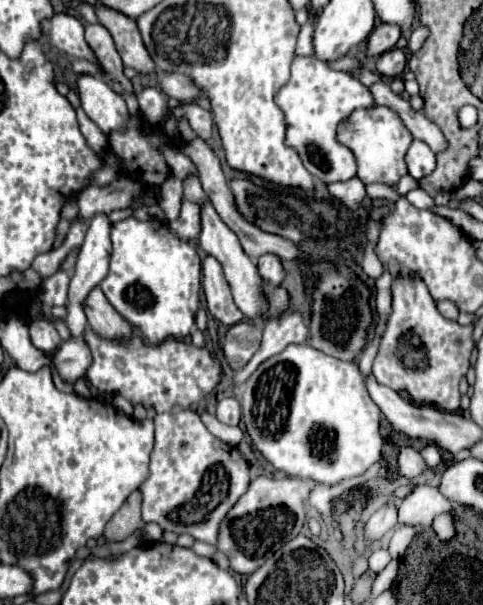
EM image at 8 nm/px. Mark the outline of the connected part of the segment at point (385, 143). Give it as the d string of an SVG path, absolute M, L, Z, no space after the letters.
M385 106L373 107L373 110L357 110L345 124L341 124L337 138L353 150L357 158L357 178L361 178L363 184L371 182L383 182L383 184L397 184L403 174L407 174L405 168L405 152L413 140L411 132L401 124L401 118L395 112L389 112Z

